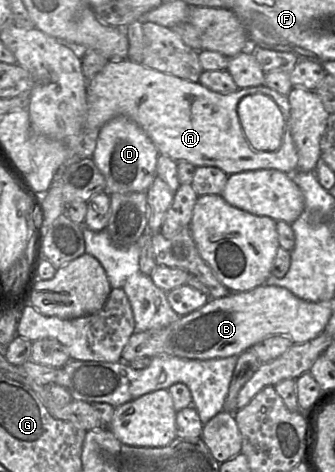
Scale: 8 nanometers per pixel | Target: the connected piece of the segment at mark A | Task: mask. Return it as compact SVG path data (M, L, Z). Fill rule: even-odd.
M124 59L109 60L88 82L86 93L85 133L97 135L107 122L118 116L125 116L143 129L159 154L177 162L185 160L196 167L215 166L227 175L258 169L277 169L285 173L297 170L298 155L291 136L289 99L287 95L265 85L238 88L234 92L222 94L200 82ZM253 95L270 97L283 114L284 135L280 147L275 151L257 150L245 136L238 107L245 97Z

